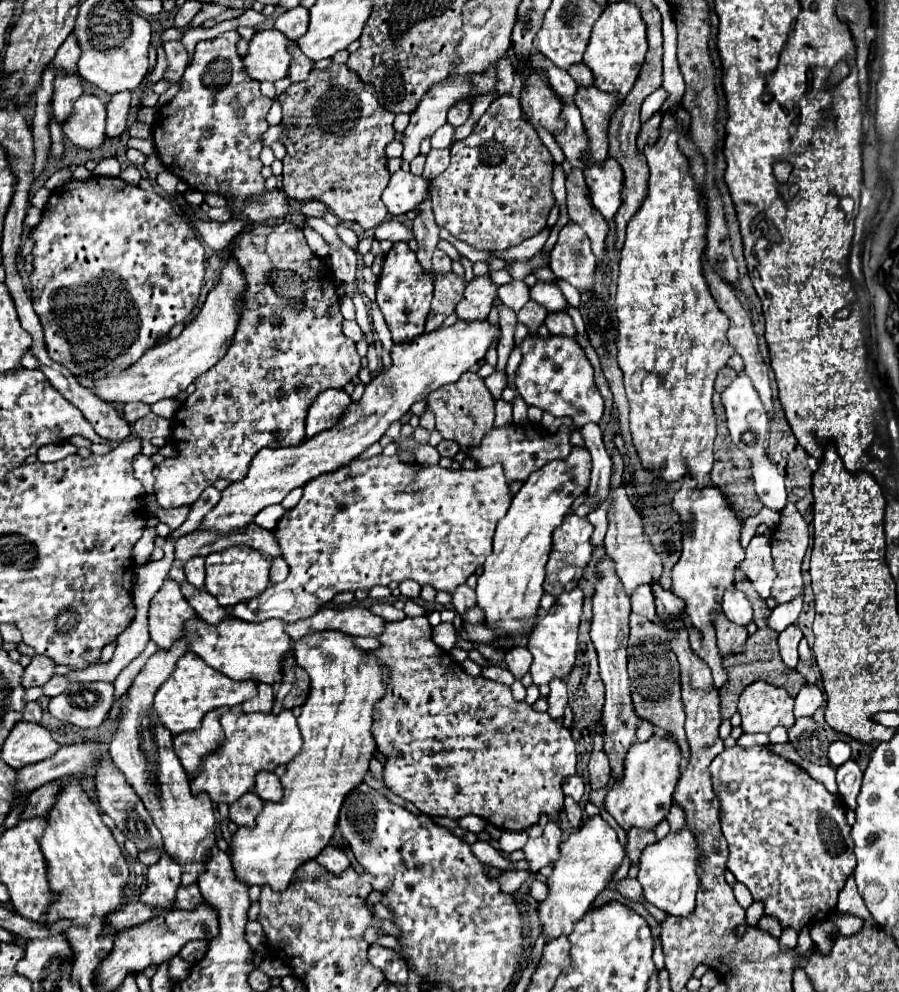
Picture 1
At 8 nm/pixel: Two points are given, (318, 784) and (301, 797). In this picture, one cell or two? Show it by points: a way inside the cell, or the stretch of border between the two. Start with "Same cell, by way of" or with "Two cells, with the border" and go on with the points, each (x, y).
Same cell, by way of (299, 786)

